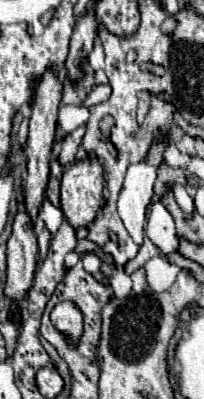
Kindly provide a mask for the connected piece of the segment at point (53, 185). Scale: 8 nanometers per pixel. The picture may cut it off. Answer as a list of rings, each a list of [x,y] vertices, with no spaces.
[[[50,176],[50,180],[48,180],[46,198],[48,198],[54,206],[60,206],[60,182],[58,182],[58,178],[54,178],[54,176]]]

